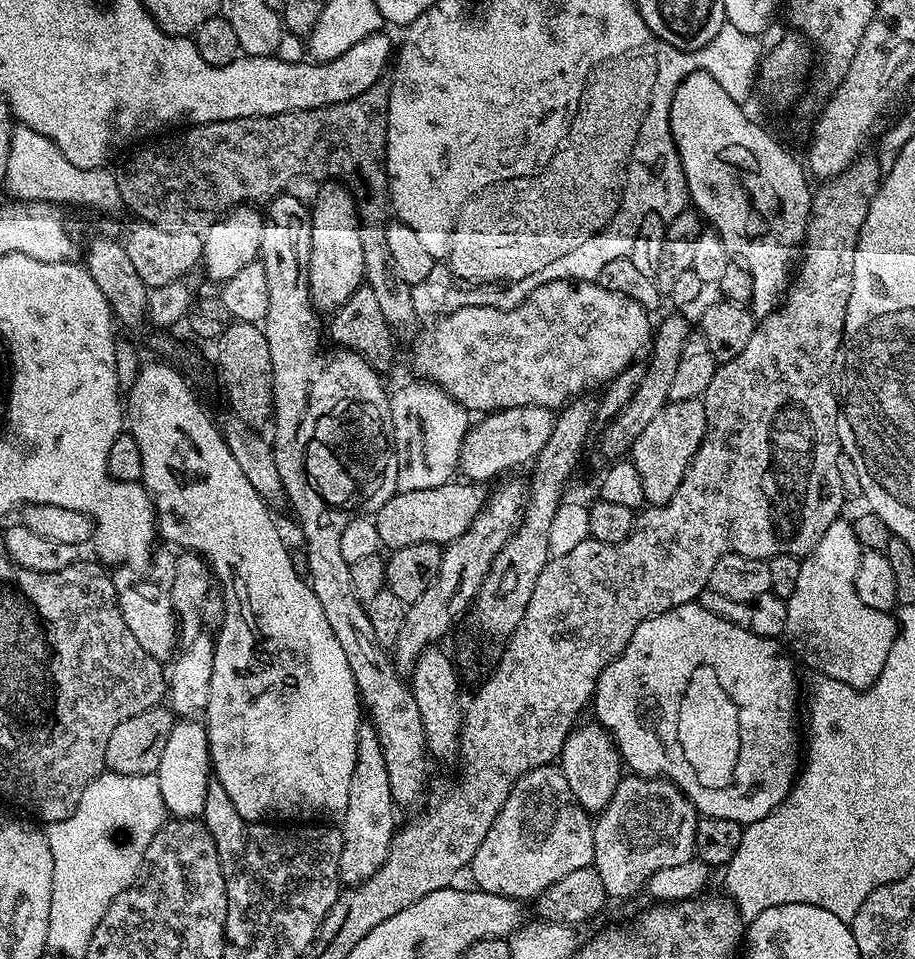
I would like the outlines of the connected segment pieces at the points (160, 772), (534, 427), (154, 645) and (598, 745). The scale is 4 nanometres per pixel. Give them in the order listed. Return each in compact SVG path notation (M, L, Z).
M196 718L177 719L170 730L166 750L162 750L162 762L158 762L158 770L154 774L158 790L162 790L165 813L178 820L203 817L211 772L212 755L208 752L207 727Z
M522 406L521 408L502 408L498 412L487 413L483 418L469 427L468 433L465 434L461 442L461 452L458 472L465 481L468 482L485 482L492 480L495 476L500 476L503 472L508 472L511 468L516 468L519 464L531 465L537 454L550 442L550 434L556 425L556 417L553 409L539 408L538 406Z
M157 551L147 565L145 576L128 577L127 571L120 570L115 573L116 597L118 606L122 610L122 622L130 626L130 634L150 654L150 658L161 662L173 659L178 648L178 625L176 611L172 605L172 587L174 586L174 566L177 553Z
M599 722L591 723L581 723L569 732L558 757L558 767L566 782L570 782L570 790L584 811L598 814L608 805L610 798L614 798L614 790L618 790L618 782L622 779L622 761L611 732Z

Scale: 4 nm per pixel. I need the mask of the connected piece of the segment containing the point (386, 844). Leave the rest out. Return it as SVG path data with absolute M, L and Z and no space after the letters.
M371 722L361 723L358 734L356 735L356 757L354 758L354 774L350 774L350 794L346 798L346 814L342 823L339 825L342 834L342 854L340 855L340 882L344 886L355 886L361 884L366 878L370 878L375 874L386 862L386 854L392 845L392 837L398 831L398 823L396 824L396 816L394 813L394 805L392 803L392 795L390 794L390 777L386 775L386 758L382 758L382 742L378 742L378 734L374 730Z

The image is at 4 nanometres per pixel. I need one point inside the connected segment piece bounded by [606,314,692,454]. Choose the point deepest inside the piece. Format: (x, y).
(669, 340)

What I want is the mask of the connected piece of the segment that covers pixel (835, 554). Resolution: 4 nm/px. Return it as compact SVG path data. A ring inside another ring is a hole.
M841 518L834 521L830 530L822 534L818 546L814 546L814 550L800 560L798 582L794 586L794 594L786 597L788 602L786 636L787 639L792 639L793 650L791 651L797 657L800 655L813 668L813 673L829 676L838 682L846 682L846 686L863 690L872 687L874 681L882 674L886 660L890 658L890 650L896 641L898 624L889 613L874 610L866 606L862 598L858 598L856 575L860 569L862 547L855 536L853 525L846 520Z

